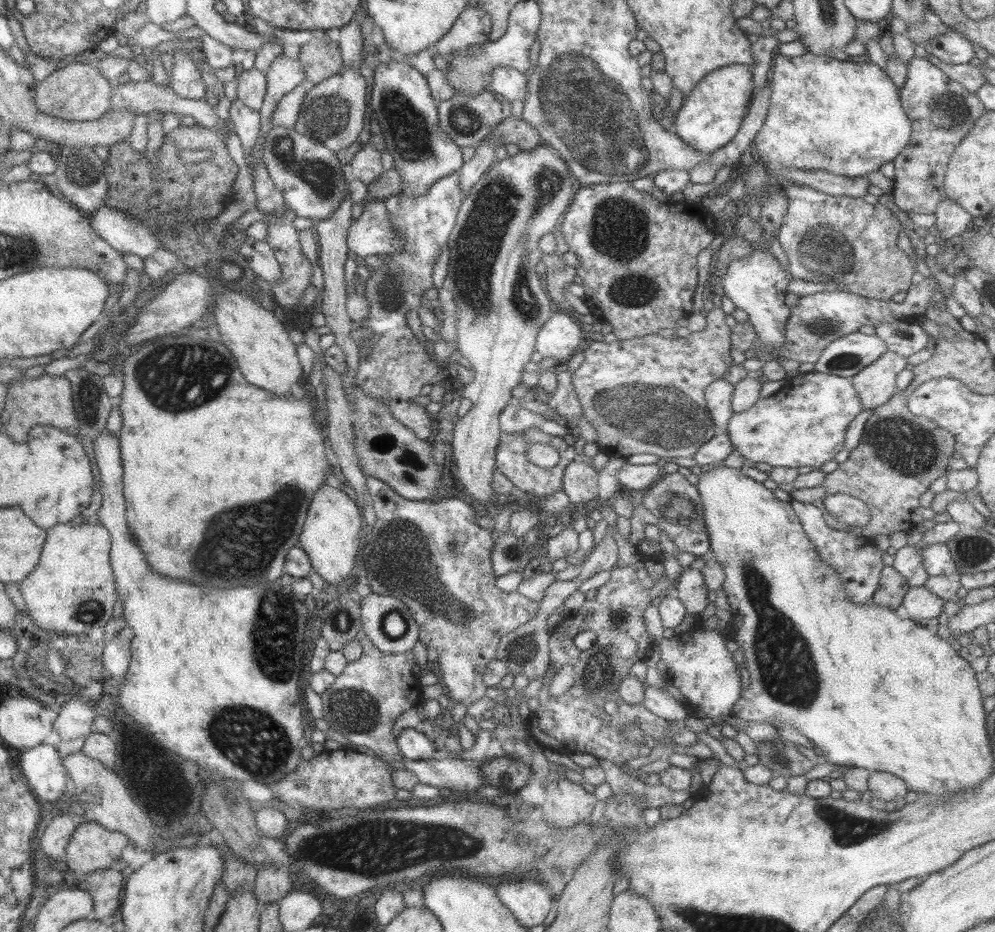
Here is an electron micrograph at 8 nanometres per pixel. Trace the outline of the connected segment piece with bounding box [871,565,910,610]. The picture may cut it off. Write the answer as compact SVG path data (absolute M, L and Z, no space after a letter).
M886 565L881 570L879 586L872 595L871 602L896 610L902 604L902 599L909 588L907 581L893 568L893 565Z

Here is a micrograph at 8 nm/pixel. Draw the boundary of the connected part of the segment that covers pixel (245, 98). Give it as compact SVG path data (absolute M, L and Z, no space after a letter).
M250 69L243 71L236 80L238 101L252 110L259 111L266 93L266 76L263 71Z

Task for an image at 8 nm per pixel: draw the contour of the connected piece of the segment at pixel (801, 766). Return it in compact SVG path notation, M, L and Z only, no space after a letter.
M776 738L756 743L756 750L759 763L769 768L774 776L804 776L815 764L800 753L793 743Z

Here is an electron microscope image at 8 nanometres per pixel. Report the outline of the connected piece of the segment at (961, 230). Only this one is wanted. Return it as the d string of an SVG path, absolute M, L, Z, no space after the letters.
M942 198L938 204L934 216L936 223L934 232L940 232L940 236L949 243L954 236L964 235L969 232L968 227L972 224L973 216L964 210L962 206L950 200Z

